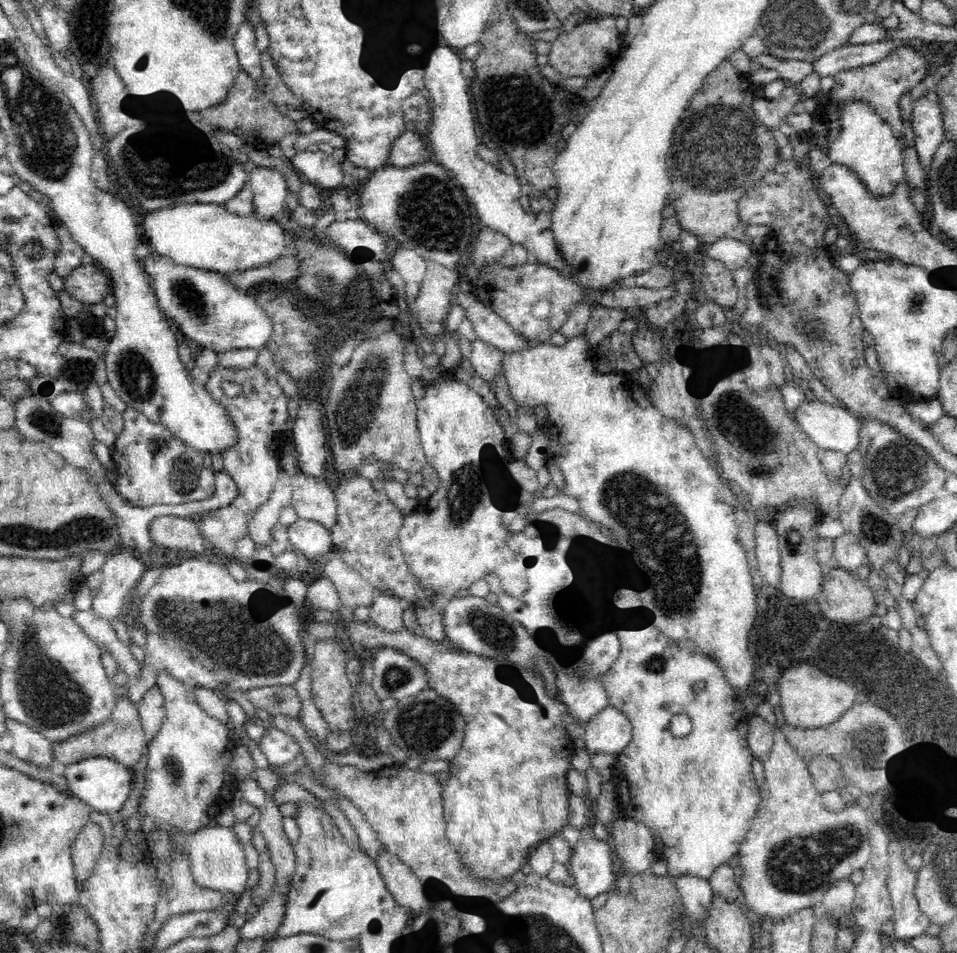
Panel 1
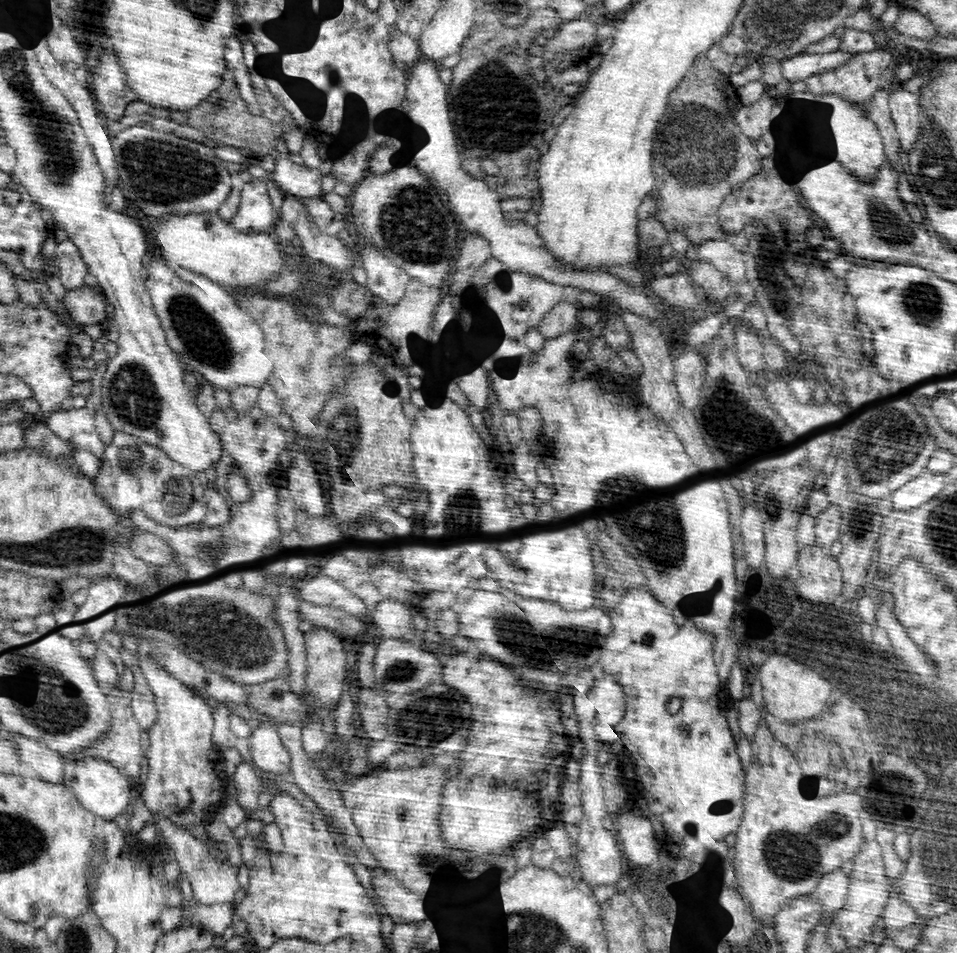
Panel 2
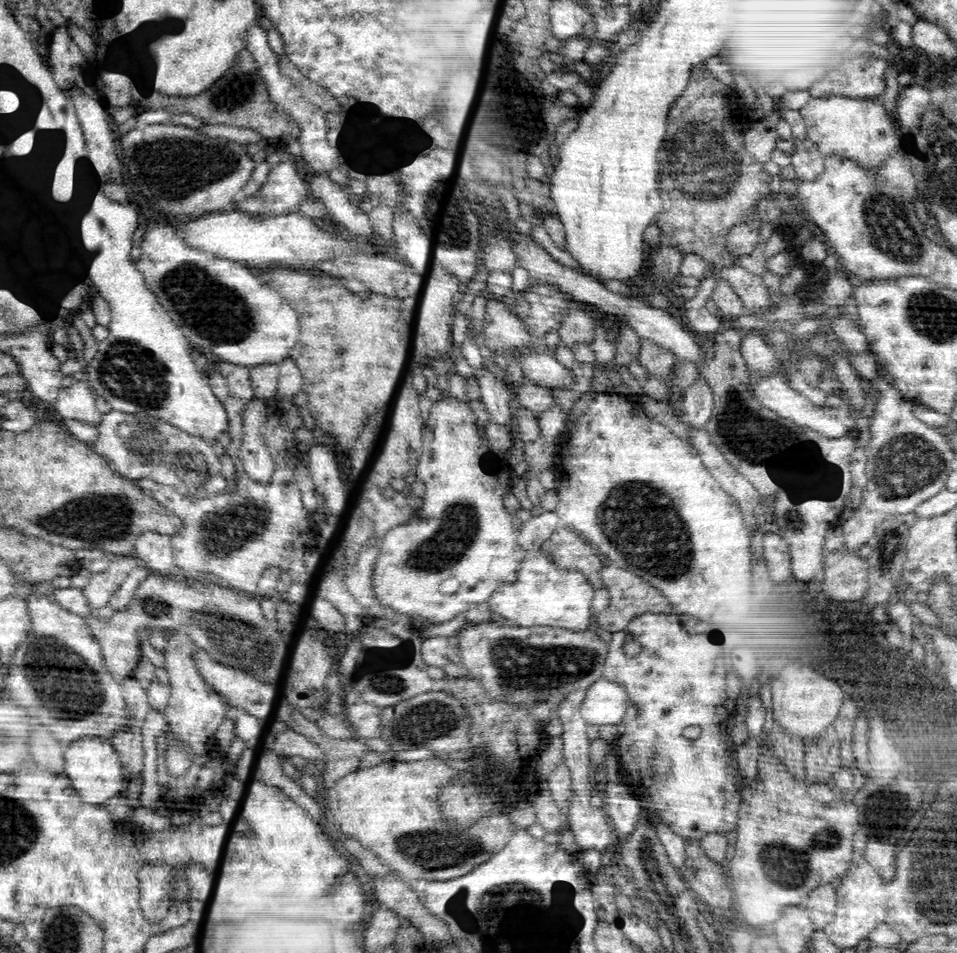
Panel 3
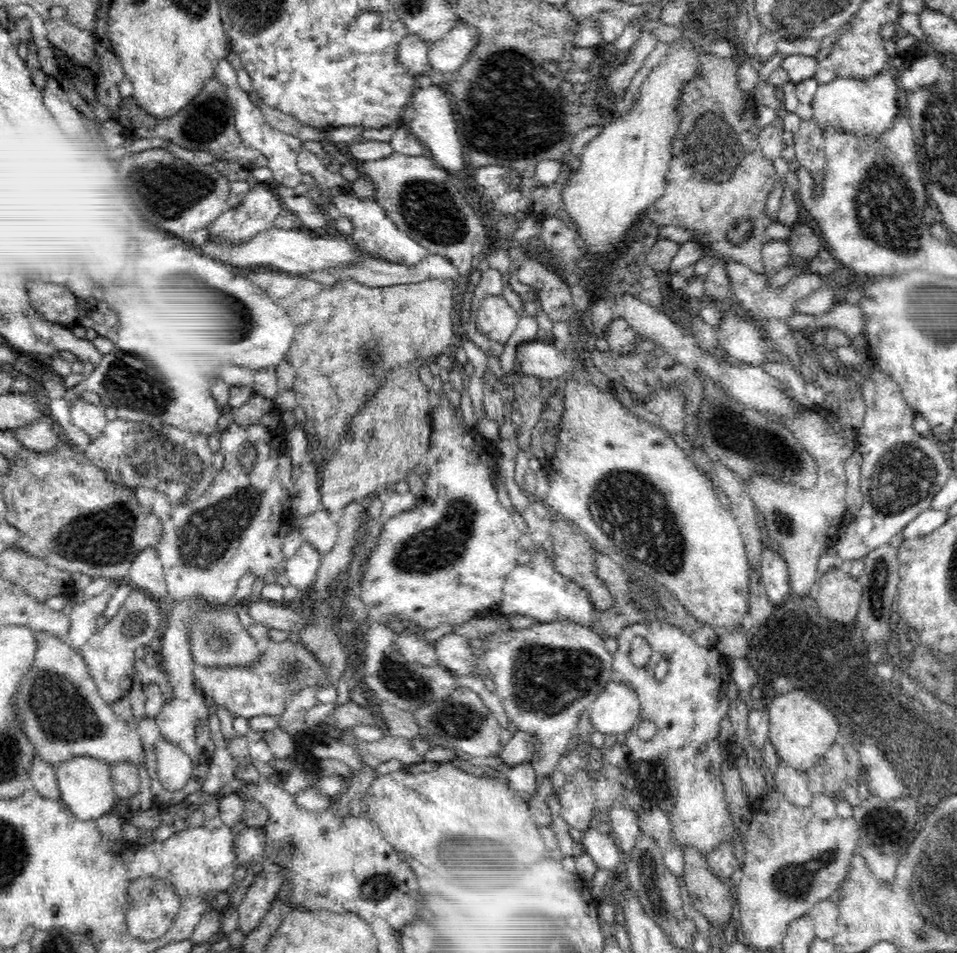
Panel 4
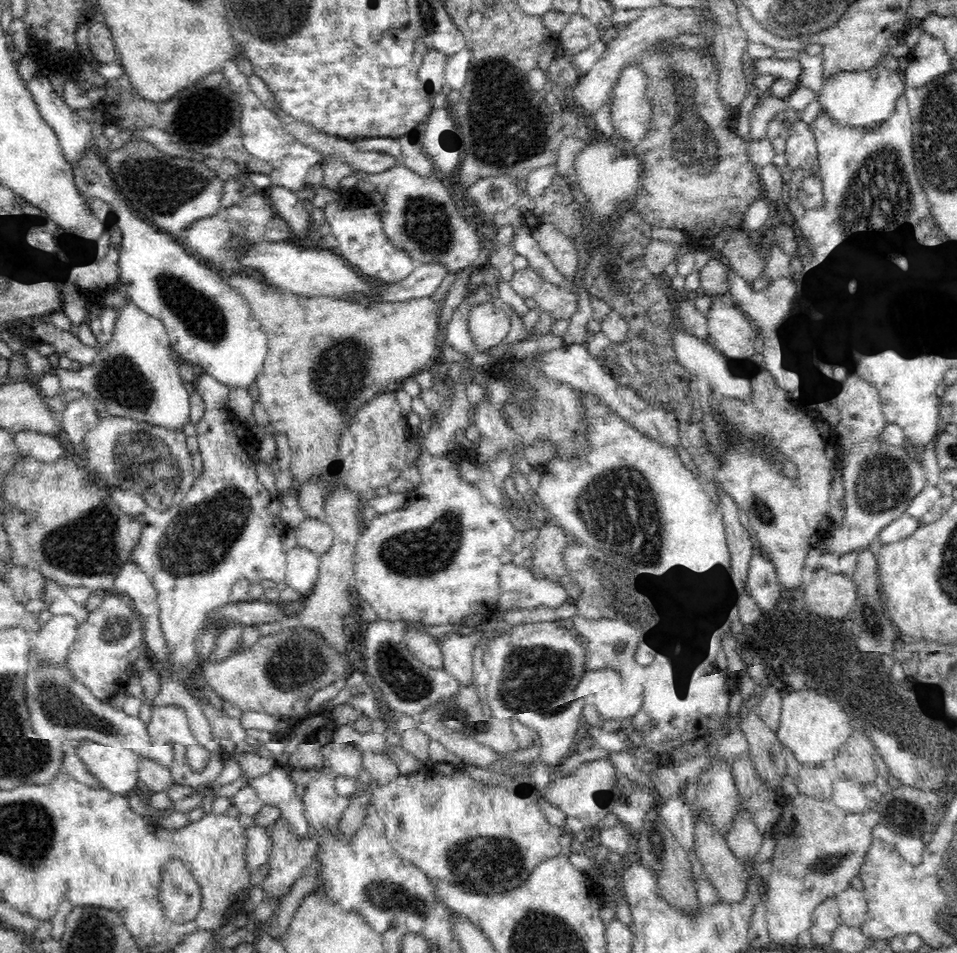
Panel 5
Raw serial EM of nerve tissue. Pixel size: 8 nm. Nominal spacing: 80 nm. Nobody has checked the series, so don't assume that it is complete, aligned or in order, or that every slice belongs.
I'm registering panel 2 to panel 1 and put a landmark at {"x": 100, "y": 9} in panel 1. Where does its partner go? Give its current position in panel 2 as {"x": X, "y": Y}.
{"x": 98, "y": 3}

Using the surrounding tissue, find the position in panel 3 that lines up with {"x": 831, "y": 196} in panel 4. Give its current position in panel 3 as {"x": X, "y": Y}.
{"x": 829, "y": 207}

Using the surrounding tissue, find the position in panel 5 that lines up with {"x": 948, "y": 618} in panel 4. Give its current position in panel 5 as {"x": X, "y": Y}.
{"x": 940, "y": 615}

